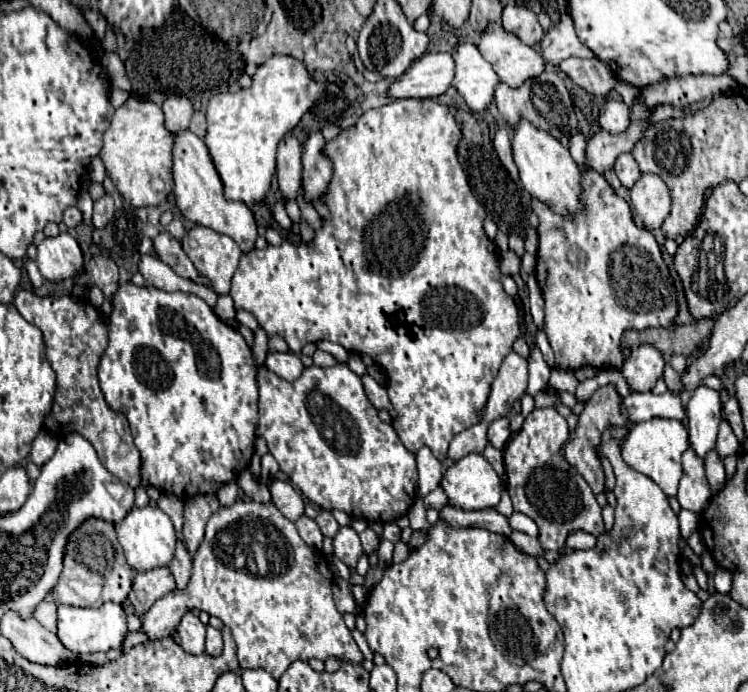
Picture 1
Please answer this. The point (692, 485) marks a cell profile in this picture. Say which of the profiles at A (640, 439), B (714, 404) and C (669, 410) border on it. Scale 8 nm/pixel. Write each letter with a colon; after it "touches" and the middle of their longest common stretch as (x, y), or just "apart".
A: touches (682, 471)
B: touches (697, 454)
C: apart

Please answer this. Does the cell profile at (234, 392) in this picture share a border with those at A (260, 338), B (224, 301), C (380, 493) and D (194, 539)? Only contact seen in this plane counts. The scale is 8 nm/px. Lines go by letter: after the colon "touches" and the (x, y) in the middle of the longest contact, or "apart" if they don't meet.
A: touches (253, 357)
B: touches (218, 316)
C: touches (258, 401)
D: touches (200, 494)

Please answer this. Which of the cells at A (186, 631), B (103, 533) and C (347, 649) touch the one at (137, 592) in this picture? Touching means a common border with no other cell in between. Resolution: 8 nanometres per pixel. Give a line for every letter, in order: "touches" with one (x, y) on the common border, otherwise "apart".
A: apart
B: touches (131, 585)
C: touches (157, 600)

